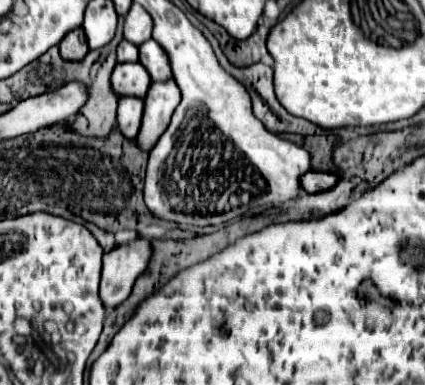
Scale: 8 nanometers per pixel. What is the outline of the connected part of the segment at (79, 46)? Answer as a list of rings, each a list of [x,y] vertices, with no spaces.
[[[77,27],[75,31],[67,33],[65,39],[59,43],[59,49],[61,49],[61,57],[65,61],[81,61],[89,53],[85,31],[81,27]]]

